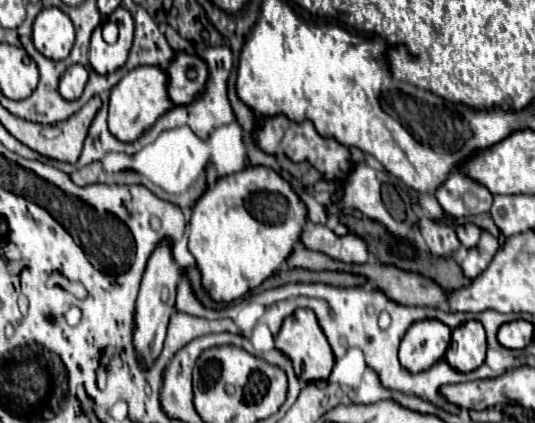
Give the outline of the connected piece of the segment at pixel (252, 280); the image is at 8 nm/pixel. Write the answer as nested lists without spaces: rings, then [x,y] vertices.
[[[252,166],[250,170],[228,174],[220,178],[214,188],[208,188],[192,210],[188,248],[198,262],[202,284],[210,296],[216,302],[232,302],[274,276],[300,242],[302,228],[306,226],[306,212],[306,204],[296,194],[292,184],[266,166]]]

